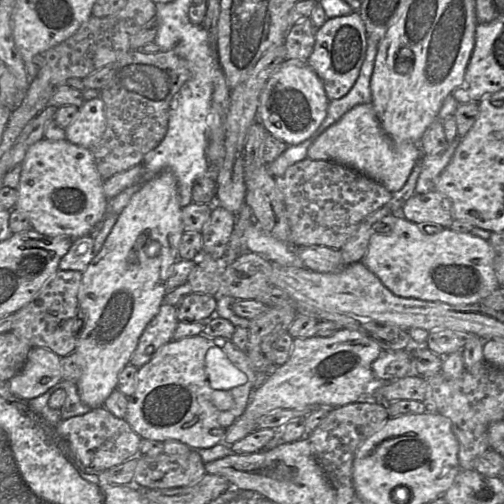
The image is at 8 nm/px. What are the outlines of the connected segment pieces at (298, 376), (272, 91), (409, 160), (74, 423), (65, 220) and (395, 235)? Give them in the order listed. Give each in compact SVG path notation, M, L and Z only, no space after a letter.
M341 328L332 336L294 338L288 360L277 366L268 379L255 388L251 399L236 421L227 430L222 444L231 446L256 429L257 420L277 409L303 408L312 404L326 404L332 408L358 402L371 388L375 379L372 362L382 353L380 346L358 331Z
M285 61L272 74L259 96L257 119L269 134L288 146L310 138L327 115L329 99L317 74L299 61Z
M371 103L359 104L349 110L327 128L307 151L308 159L341 164L381 183L391 193L404 186L421 156L419 143L396 141L385 133Z
M103 406L86 414L61 420L53 431L67 444L73 456L91 470L104 472L140 453L142 438L125 419L114 416Z
M42 139L27 151L21 165L18 199L15 207L30 221L32 229L46 236L65 235L76 239L89 235L107 215L108 199L103 190L104 180L100 176L90 149L77 146L69 141L48 141Z
M401 212L389 215L385 217L381 222L376 224L376 233L371 236L366 254L361 262L381 281L381 283L388 290L399 297L415 298L431 302L438 301L450 305L481 304L481 301L484 298L489 296L495 289L500 286L494 269L494 251L488 240L477 237L470 232L456 232L451 228L443 228L438 233L428 235L423 233L418 224L406 220L401 215Z

